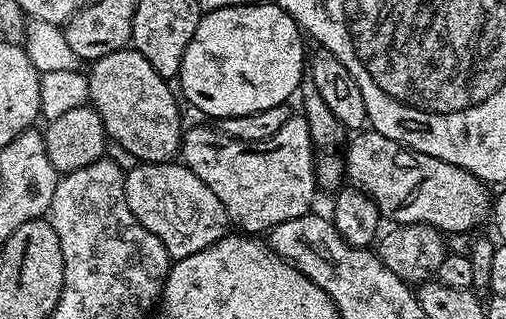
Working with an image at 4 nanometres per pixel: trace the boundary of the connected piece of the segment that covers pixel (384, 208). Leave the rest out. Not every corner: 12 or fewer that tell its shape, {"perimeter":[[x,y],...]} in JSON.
{"perimeter":[[371,130],[344,175],[396,224],[472,232],[490,192],[465,168]]}

